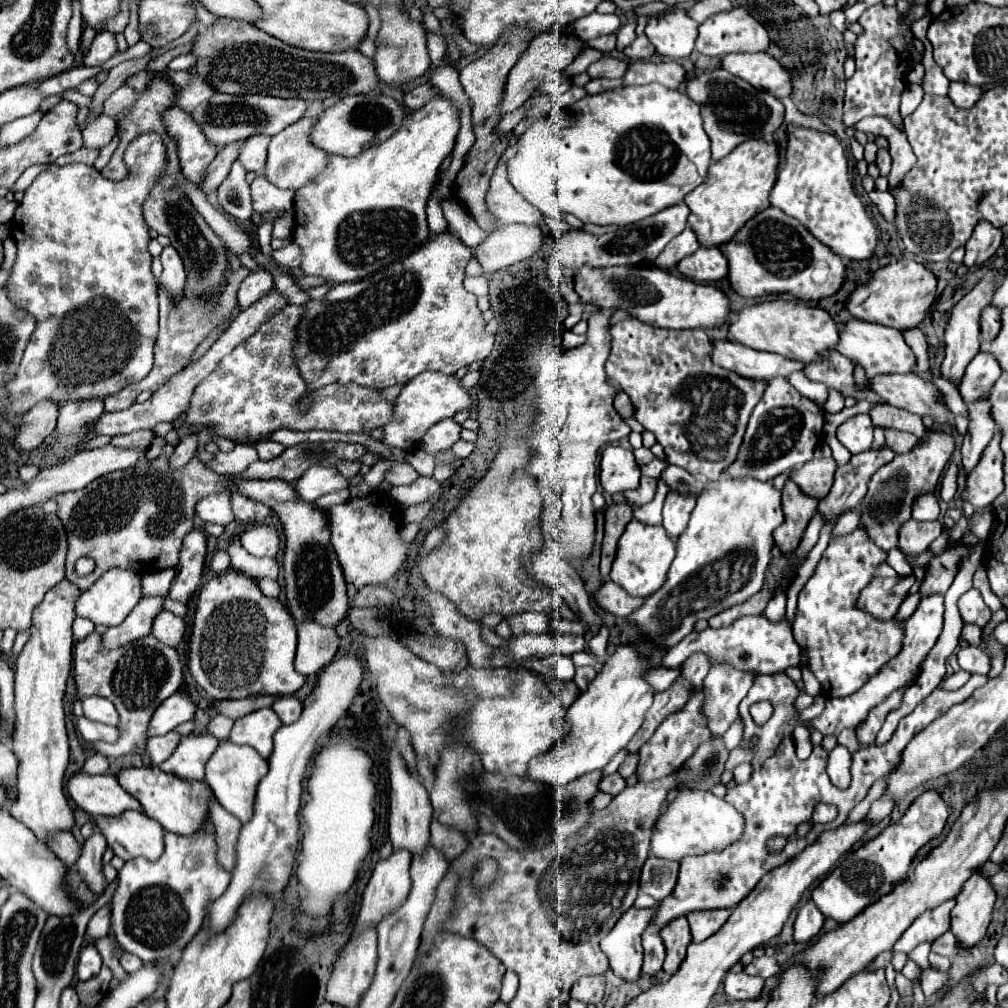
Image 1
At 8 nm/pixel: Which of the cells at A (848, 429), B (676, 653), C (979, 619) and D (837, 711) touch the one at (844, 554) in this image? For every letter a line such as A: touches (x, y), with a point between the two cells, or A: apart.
A: apart
B: touches (795, 639)
C: apart
D: touches (876, 672)

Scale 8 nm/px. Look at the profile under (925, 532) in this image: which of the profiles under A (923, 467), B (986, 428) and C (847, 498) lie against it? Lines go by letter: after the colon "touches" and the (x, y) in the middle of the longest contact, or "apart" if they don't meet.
A: touches (900, 531)
B: apart
C: apart

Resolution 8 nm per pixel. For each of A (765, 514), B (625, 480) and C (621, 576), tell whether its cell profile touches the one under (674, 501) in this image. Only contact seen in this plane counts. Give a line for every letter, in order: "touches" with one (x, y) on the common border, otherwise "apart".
A: touches (688, 519)
B: apart
C: touches (667, 533)

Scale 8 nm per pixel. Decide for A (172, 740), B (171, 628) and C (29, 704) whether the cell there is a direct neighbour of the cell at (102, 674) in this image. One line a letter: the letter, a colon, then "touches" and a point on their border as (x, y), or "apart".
A: touches (147, 753)
B: touches (161, 641)
C: touches (72, 655)

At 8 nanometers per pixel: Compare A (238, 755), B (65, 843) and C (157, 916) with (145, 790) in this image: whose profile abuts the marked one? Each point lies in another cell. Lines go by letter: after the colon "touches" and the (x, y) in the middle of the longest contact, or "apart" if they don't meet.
A: touches (209, 787)
B: apart
C: touches (192, 832)

